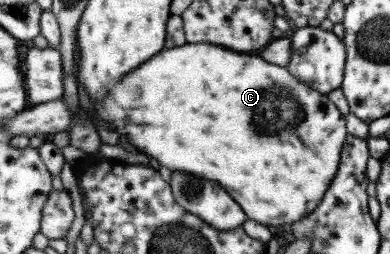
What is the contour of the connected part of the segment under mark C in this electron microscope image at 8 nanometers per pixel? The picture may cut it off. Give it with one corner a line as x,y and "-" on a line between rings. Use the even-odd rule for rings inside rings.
206,42
158,51
116,79
108,93
100,99
92,99
88,108
78,105
78,112
93,126
96,116
100,126
104,124
108,130
122,134
142,154
154,158
164,168
180,170
222,186
250,220
272,230
280,228
280,224
292,225
316,208
336,174
341,146
347,135
345,117
327,95
298,81
286,67
273,65
258,55
-
298,124
304,128
300,138
294,132

